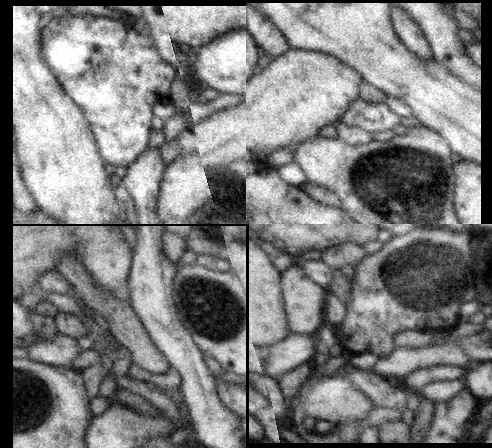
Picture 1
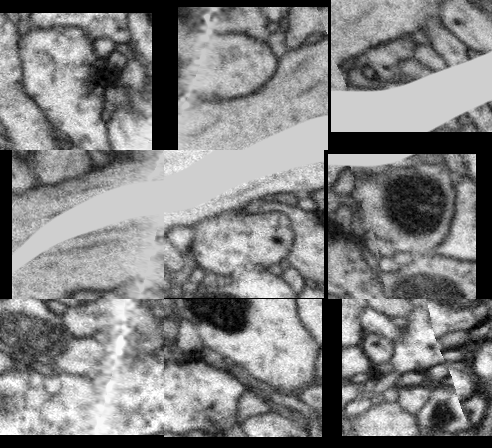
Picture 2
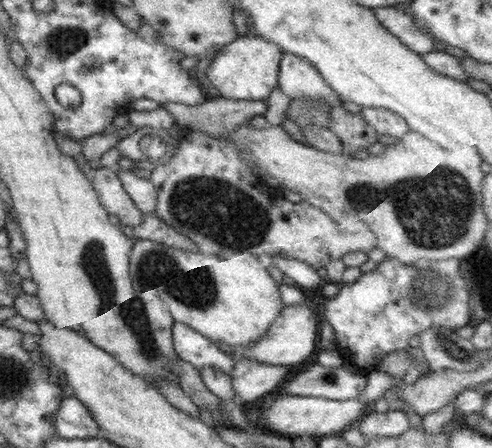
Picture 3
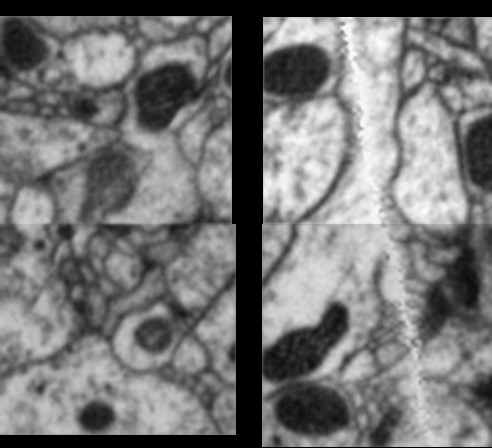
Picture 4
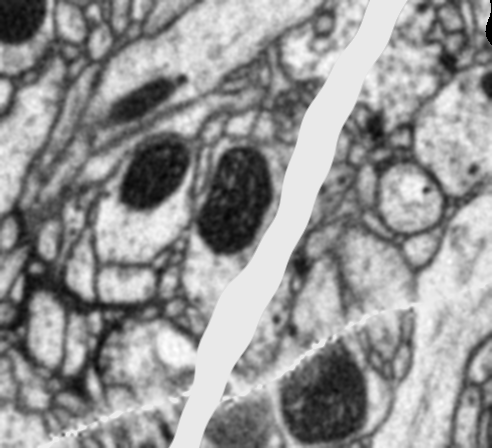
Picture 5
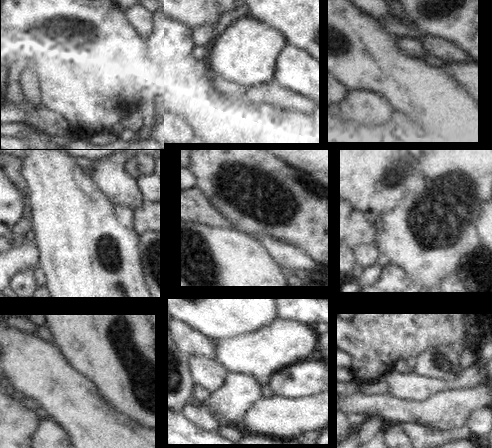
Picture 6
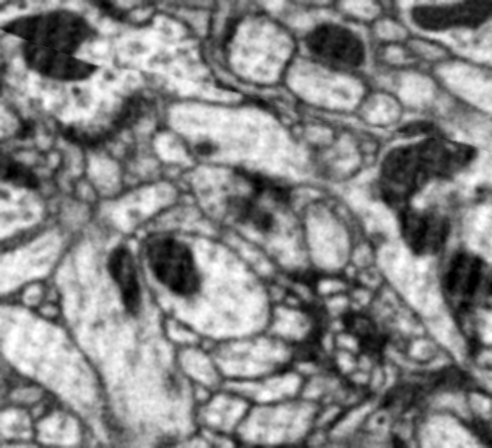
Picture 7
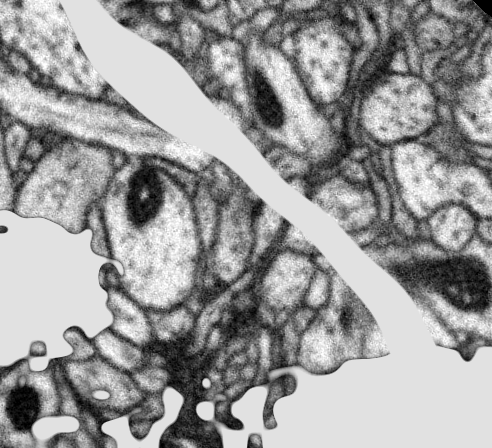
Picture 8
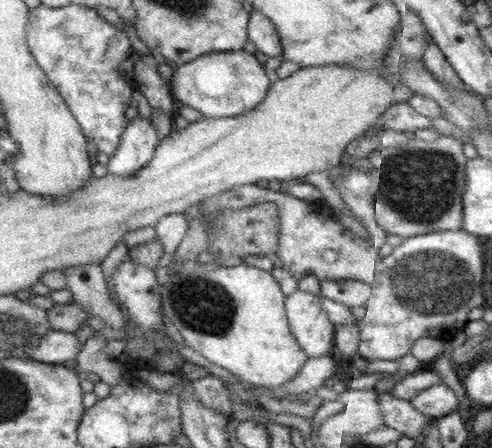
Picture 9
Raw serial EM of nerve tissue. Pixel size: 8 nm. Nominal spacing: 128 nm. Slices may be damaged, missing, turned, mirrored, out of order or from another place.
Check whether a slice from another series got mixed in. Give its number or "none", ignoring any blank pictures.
4

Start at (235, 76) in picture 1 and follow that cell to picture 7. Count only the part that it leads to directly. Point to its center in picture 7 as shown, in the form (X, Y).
(258, 50)

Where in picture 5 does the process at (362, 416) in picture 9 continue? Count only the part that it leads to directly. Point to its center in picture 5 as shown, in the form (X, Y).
(44, 341)

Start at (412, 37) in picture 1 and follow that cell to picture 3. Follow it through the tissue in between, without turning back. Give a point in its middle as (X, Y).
(398, 24)

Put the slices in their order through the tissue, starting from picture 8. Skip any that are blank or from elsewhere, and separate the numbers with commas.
8, 7, 6, 3, 5, 1, 9, 2

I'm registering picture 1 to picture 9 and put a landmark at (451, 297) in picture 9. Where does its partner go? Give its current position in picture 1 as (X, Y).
(449, 288)

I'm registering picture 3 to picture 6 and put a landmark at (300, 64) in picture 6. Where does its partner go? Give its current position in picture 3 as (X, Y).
(308, 78)

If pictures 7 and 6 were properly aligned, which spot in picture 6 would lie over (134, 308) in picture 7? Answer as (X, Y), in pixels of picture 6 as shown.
(118, 320)

